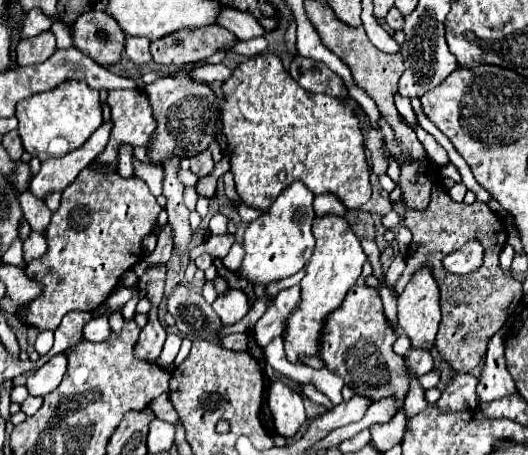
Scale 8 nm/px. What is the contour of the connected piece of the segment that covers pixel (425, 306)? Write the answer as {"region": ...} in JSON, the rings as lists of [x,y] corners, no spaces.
{"region":[[[417,270],[411,284],[399,296],[399,328],[411,340],[411,348],[431,350],[439,328],[439,288],[429,270]]]}

